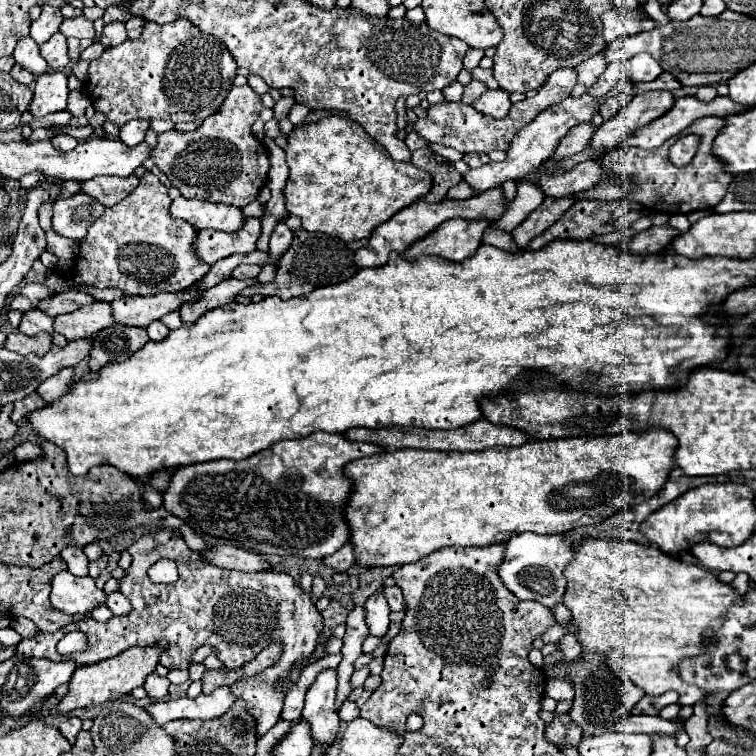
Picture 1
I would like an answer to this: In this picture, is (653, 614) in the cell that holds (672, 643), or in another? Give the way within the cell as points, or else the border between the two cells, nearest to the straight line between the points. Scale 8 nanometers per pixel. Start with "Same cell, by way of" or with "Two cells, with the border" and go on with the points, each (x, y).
Same cell, by way of (673, 644), (679, 639), (670, 620)

